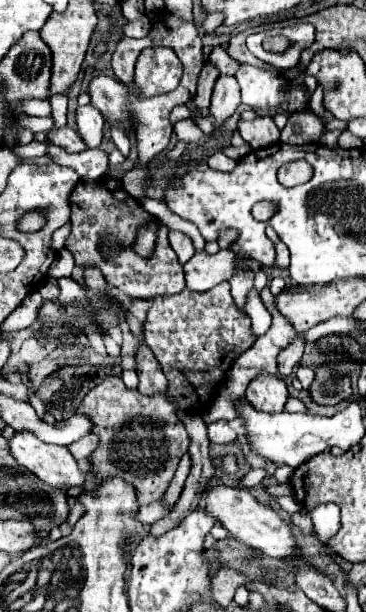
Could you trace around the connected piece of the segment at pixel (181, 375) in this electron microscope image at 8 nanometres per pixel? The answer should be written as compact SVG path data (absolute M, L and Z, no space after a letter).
M227 282L207 292L183 288L179 294L153 298L143 334L169 380L167 392L145 396L139 390L129 390L121 378L109 376L91 388L75 410L91 418L91 432L99 436L97 448L87 458L91 474L99 482L109 478L125 480L135 488L139 506L157 502L163 496L181 456L189 452L191 438L181 426L177 410L205 414L215 400L219 382L227 378L233 362L257 340L251 332L249 316L235 306Z

